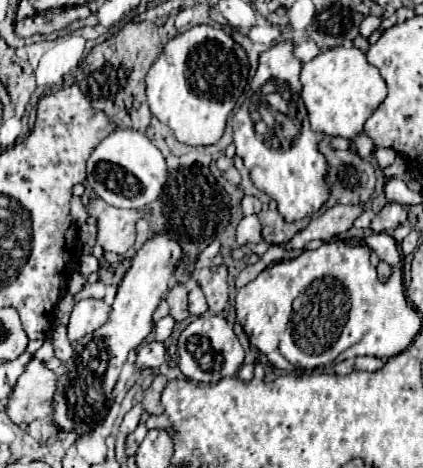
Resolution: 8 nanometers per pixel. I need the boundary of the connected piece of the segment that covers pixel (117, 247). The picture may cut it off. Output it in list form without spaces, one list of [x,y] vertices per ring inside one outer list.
[[[94,197],[88,205],[88,211],[92,217],[98,219],[98,245],[104,251],[124,255],[136,239],[134,223],[140,217],[146,217],[144,211],[136,209],[118,209],[102,201],[100,197]]]

